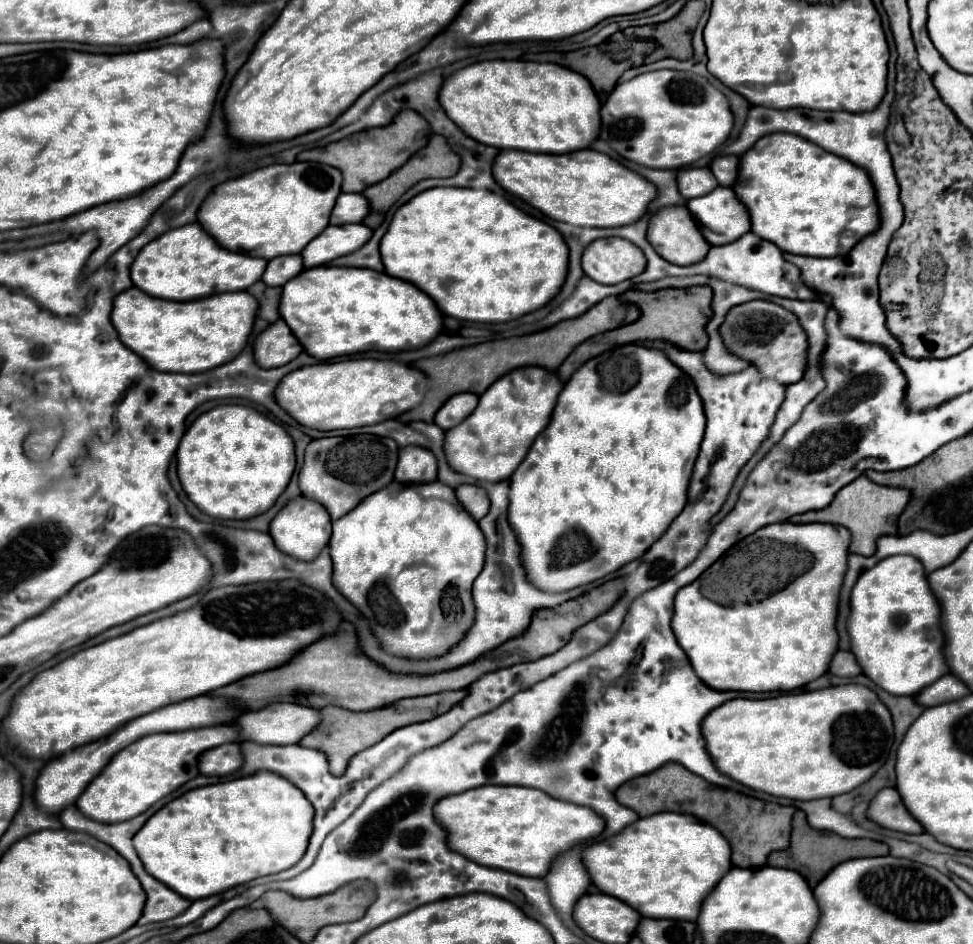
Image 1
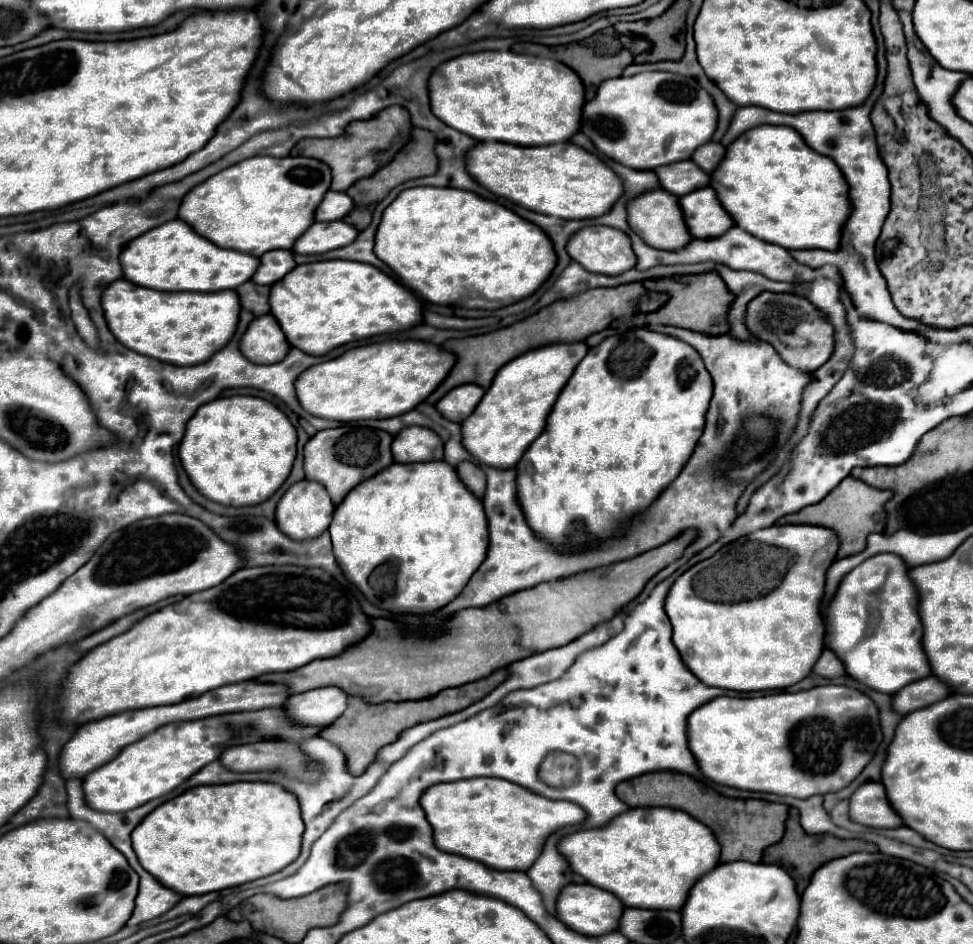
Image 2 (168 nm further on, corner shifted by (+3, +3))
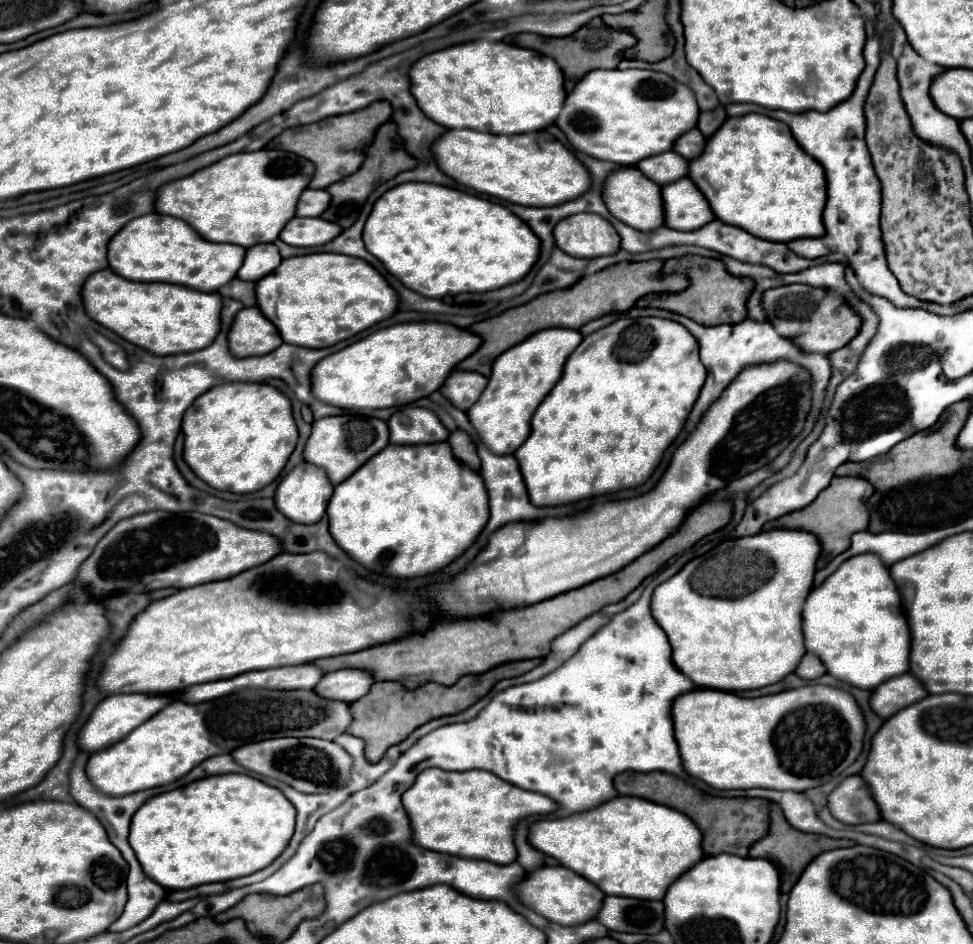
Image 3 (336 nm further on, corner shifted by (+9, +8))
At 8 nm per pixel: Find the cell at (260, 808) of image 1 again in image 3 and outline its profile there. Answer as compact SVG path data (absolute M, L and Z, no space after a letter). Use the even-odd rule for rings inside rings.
M240 773L210 775L148 799L136 811L136 817L132 817L128 843L152 881L168 891L188 889L202 883L244 877L268 867L280 855L284 845L288 845L294 833L294 819L296 809L292 809L292 803L276 787Z

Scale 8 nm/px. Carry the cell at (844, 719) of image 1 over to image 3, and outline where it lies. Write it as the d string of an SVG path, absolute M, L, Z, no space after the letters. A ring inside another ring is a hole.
M826 685L756 699L696 689L674 699L672 721L684 769L716 789L762 787L802 793L824 785L856 761L866 731L854 697Z

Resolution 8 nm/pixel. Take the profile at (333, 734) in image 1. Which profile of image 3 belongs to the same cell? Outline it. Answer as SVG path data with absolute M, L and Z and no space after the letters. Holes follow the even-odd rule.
M526 659L526 661L504 663L500 667L490 669L488 673L464 675L456 685L450 685L450 687L440 685L440 683L426 683L426 685L422 685L418 689L406 689L400 681L374 683L368 695L364 695L360 701L352 703L354 721L348 727L348 733L366 741L366 757L368 757L368 761L376 763L376 761L380 761L384 757L388 747L404 741L416 727L428 723L430 719L444 717L444 715L454 715L454 713L460 713L460 711L472 707L498 681L528 673L532 667L536 667L540 663L542 663L542 659Z

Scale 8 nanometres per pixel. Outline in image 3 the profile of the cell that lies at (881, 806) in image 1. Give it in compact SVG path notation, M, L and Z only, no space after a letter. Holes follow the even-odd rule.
M860 775L846 777L828 795L828 809L832 817L846 825L880 821L878 805L872 803L872 795L868 793L868 787Z

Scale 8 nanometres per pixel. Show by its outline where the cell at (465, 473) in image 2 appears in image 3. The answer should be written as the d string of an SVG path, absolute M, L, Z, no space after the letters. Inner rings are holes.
M456 429L454 433L450 433L448 443L452 445L454 455L456 455L462 463L470 465L470 467L476 469L476 471L480 469L480 457L478 457L478 453L476 453L476 445L474 445L474 441L470 439L470 435L468 435L466 431Z

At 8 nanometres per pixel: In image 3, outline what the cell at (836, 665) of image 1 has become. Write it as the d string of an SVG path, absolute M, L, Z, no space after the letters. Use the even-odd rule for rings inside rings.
M806 653L802 657L802 661L798 663L794 673L798 677L802 677L802 679L818 679L818 677L822 677L826 673L826 669L824 669L824 665L820 665L818 657L812 657L812 653Z

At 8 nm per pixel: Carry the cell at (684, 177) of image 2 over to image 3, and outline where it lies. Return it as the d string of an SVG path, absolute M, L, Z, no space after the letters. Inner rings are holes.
M674 151L646 157L636 167L658 185L668 185L668 183L678 181L680 177L684 177L688 173L688 161L684 161L684 157L676 155Z

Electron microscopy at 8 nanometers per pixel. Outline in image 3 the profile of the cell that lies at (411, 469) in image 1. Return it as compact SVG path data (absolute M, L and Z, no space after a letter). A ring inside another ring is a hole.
M402 407L390 421L390 443L394 445L420 445L438 443L448 439L450 431L440 423L438 415L424 407Z

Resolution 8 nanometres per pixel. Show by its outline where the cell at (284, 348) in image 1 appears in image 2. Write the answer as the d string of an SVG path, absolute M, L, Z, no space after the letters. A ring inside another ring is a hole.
M264 314L250 322L246 334L242 336L240 350L254 364L274 364L288 354L290 344L286 342L286 336L274 316Z

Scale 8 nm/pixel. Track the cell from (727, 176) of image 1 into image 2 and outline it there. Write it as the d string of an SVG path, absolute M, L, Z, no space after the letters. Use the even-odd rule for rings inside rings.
M708 142L706 146L700 146L700 148L694 152L694 158L692 158L692 160L694 160L702 170L706 170L708 174L712 174L712 172L718 168L718 164L722 162L724 154L726 154L726 148L724 148L722 144Z

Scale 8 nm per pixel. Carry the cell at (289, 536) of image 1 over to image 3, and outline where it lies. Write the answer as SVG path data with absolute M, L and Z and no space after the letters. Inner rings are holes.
M302 461L278 485L274 501L276 509L290 521L320 521L332 497L332 483L324 469Z

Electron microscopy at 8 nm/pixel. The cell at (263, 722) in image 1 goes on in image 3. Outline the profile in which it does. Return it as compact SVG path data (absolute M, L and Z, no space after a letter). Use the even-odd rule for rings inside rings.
M338 669L324 675L324 681L316 685L316 693L328 699L340 699L354 703L376 683L370 671L364 669Z

